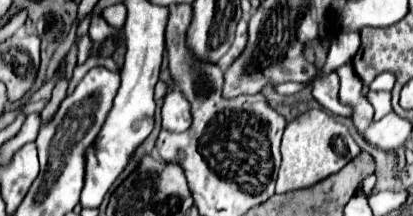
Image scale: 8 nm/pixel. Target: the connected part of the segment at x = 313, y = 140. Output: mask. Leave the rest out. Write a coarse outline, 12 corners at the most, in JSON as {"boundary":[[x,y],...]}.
{"boundary":[[322,109],[288,123],[276,193],[306,189],[360,153]]}

